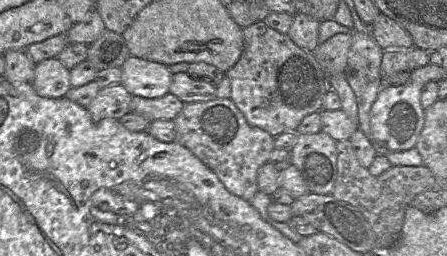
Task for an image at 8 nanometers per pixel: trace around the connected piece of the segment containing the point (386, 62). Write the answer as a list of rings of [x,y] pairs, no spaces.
[[[416,46],[384,50],[381,62],[382,79],[397,72],[411,72],[428,64],[430,53]]]

